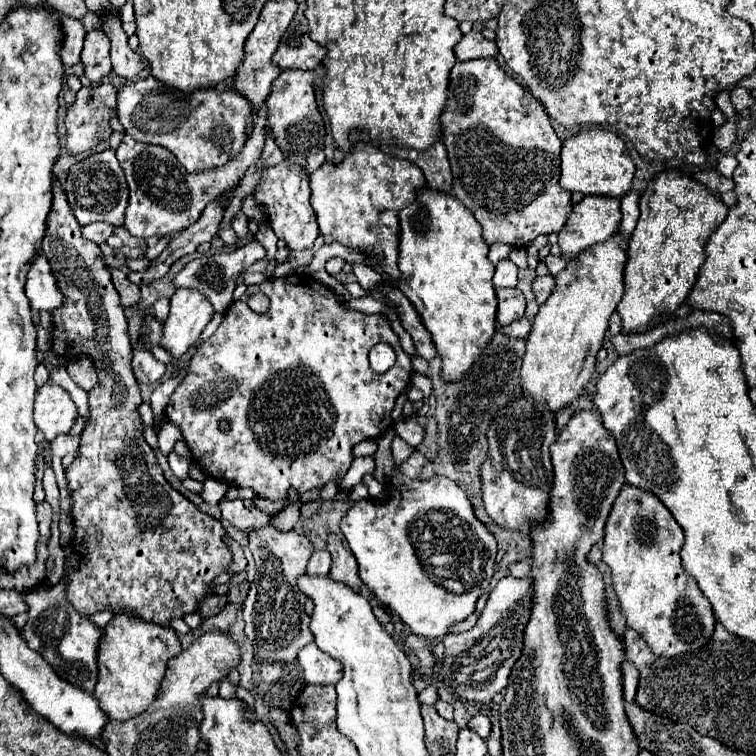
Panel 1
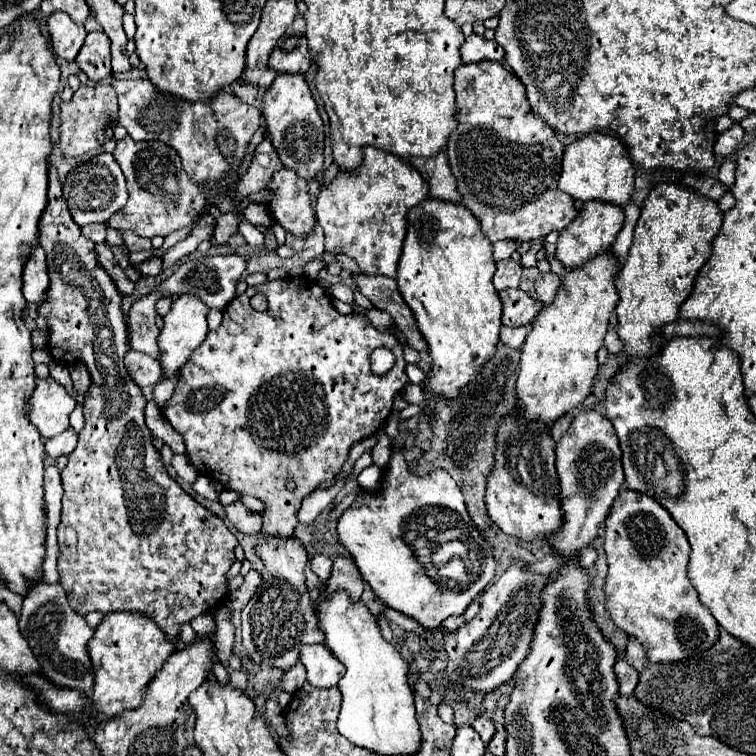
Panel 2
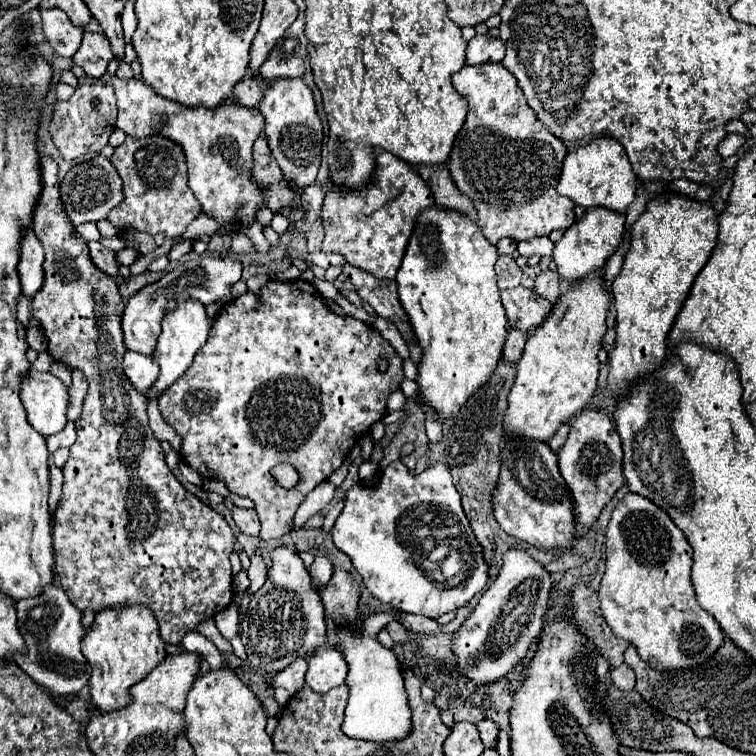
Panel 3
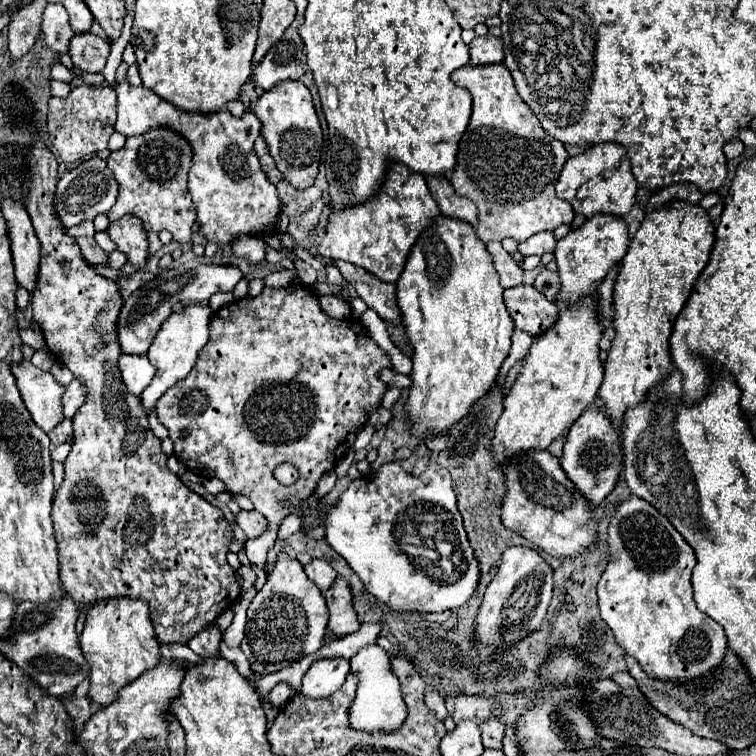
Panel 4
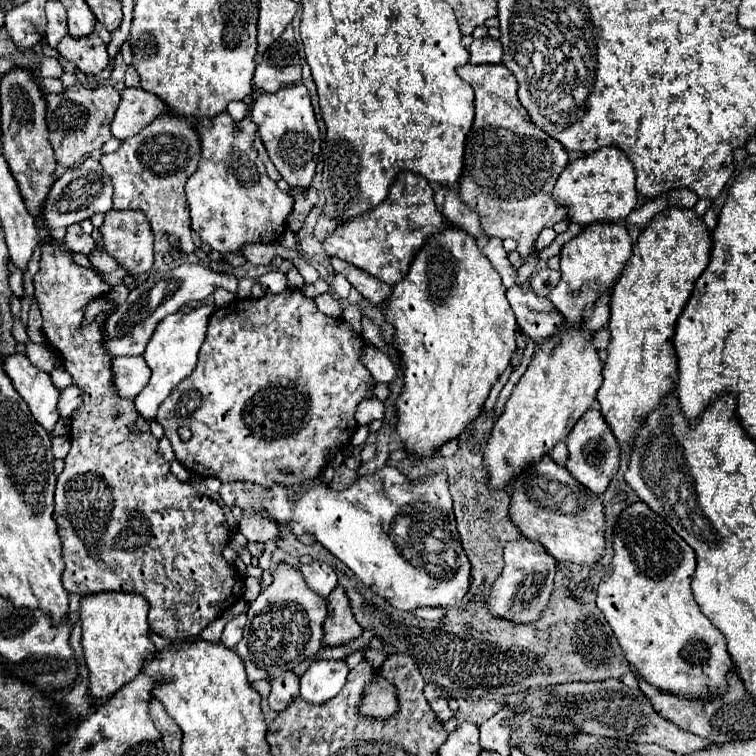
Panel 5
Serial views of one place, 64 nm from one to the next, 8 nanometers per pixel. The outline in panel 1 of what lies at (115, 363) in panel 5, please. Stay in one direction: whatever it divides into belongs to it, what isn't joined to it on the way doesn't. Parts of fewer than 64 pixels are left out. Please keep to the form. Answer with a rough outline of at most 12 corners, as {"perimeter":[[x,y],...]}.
{"perimeter":[[134,350],[132,372],[138,382],[154,384],[166,366],[146,350]]}

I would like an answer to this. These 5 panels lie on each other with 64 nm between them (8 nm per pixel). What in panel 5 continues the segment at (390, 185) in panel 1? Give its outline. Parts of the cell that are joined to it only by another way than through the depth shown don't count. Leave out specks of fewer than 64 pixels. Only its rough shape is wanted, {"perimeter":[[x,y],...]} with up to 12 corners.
{"perimeter":[[426,178],[326,238],[328,256],[394,286],[450,224]]}

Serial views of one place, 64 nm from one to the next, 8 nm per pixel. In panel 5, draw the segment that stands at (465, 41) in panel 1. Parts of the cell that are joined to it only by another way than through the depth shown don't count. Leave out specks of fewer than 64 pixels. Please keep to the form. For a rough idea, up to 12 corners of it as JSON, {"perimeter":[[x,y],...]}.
{"perimeter":[[490,36],[474,40],[472,64],[498,64],[500,40]]}

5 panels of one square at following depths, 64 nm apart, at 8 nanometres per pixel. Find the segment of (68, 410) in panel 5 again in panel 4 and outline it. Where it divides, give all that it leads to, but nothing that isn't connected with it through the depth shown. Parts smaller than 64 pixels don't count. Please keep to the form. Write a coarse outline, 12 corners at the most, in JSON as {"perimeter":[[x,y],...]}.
{"perimeter":[[78,380],[62,396],[64,416],[72,418],[86,400],[86,386]]}

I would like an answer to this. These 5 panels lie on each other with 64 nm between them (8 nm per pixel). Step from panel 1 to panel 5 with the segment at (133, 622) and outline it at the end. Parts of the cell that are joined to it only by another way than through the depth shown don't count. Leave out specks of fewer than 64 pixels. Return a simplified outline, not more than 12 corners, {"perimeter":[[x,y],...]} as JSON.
{"perimeter":[[140,594],[80,596],[88,690],[112,696],[156,650]]}

